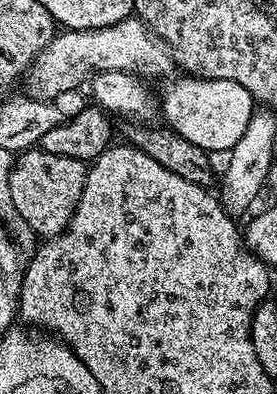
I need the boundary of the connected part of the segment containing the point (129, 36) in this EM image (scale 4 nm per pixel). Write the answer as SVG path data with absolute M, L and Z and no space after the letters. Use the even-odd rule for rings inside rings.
M136 16L125 18L121 22L111 24L107 28L98 30L65 30L58 33L50 42L45 45L43 52L33 59L33 65L27 71L27 83L29 82L28 93L34 98L42 100L60 99L60 94L73 90L81 81L88 79L90 75L99 70L127 70L141 76L145 74L169 74L175 70L173 56L169 47L156 38L153 33L141 23Z

